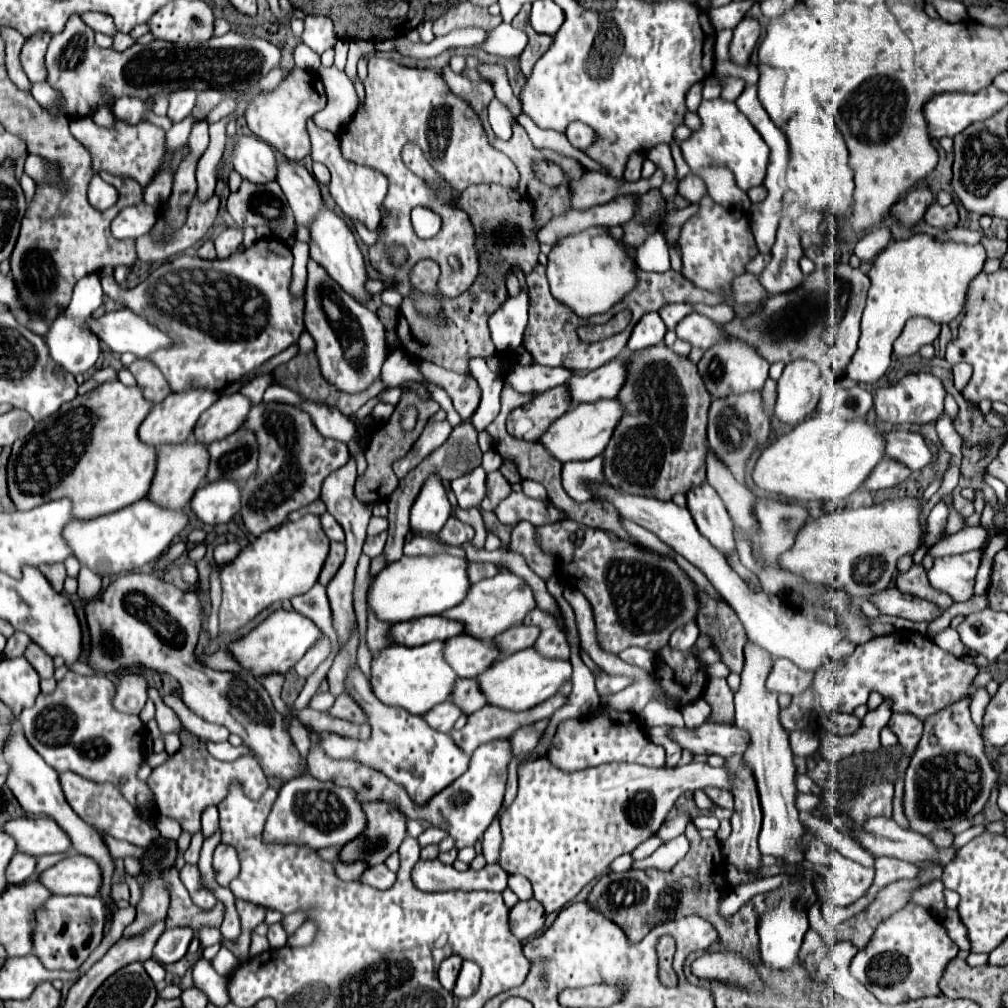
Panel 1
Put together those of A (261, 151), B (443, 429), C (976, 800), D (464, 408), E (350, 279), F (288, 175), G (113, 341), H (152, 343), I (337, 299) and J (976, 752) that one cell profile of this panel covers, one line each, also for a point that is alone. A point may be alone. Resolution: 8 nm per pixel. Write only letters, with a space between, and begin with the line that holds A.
A
B
C J
D
E
F
G H
I

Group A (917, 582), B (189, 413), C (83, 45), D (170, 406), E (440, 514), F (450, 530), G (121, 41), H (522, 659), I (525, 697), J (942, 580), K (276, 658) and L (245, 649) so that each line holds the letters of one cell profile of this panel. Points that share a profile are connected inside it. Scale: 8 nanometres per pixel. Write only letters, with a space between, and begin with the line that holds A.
A
B D
C
E
F
G
H I
J
K L

